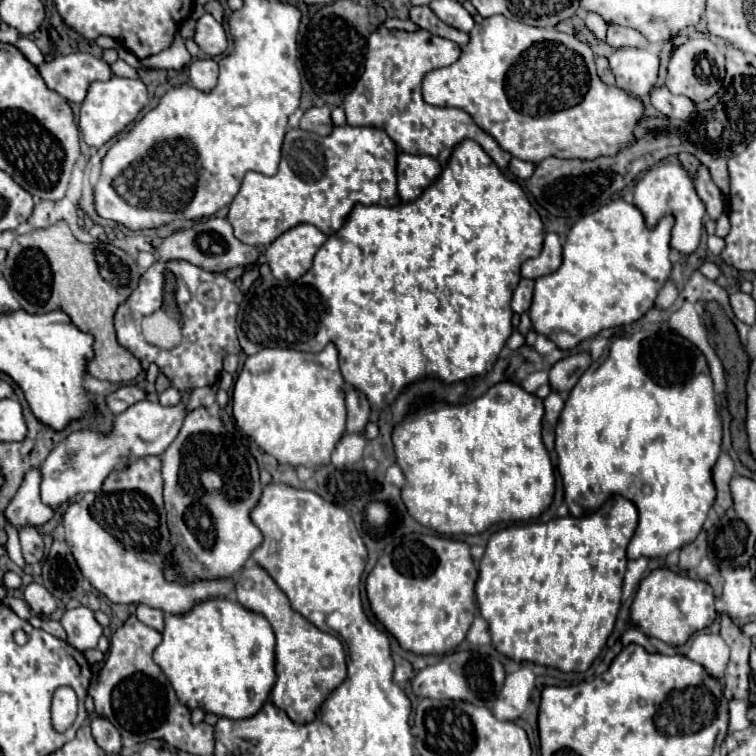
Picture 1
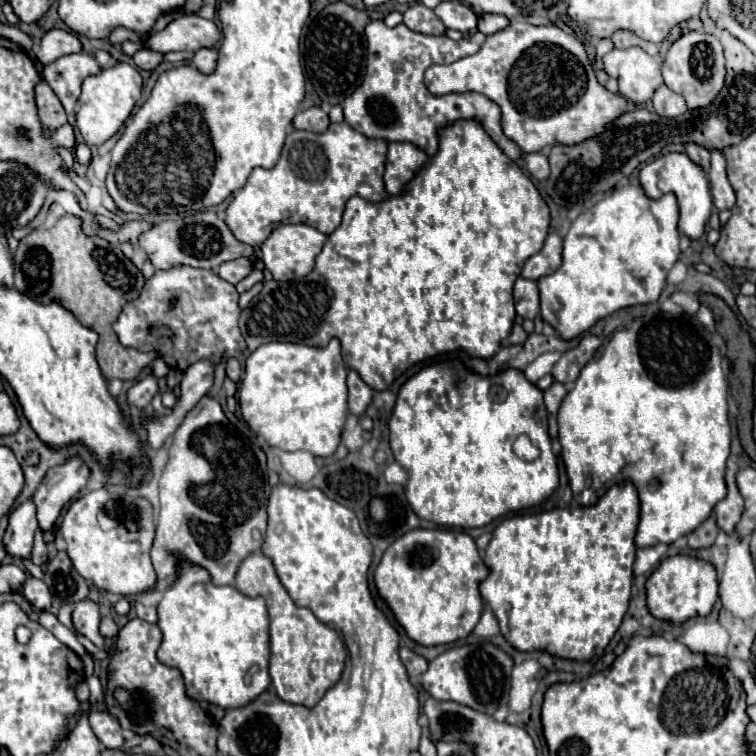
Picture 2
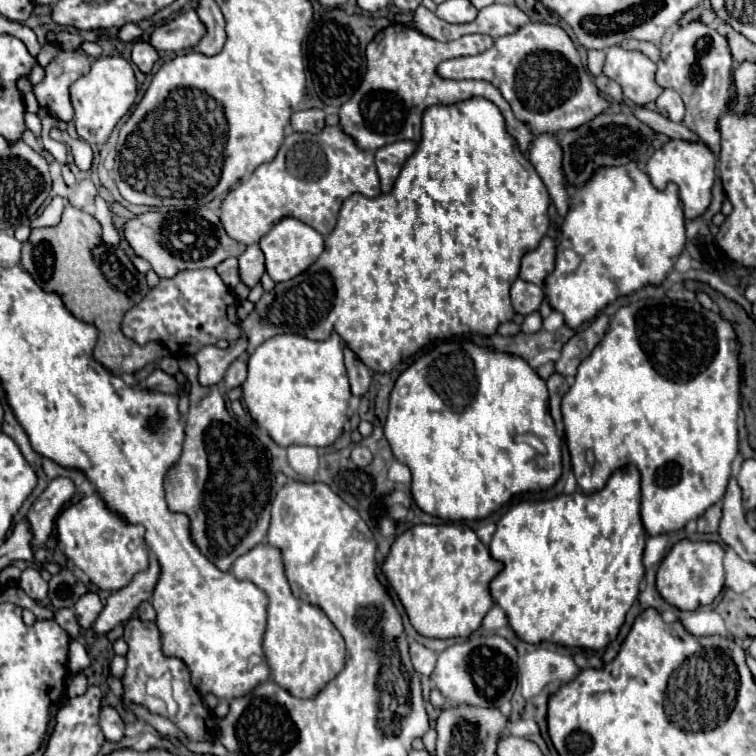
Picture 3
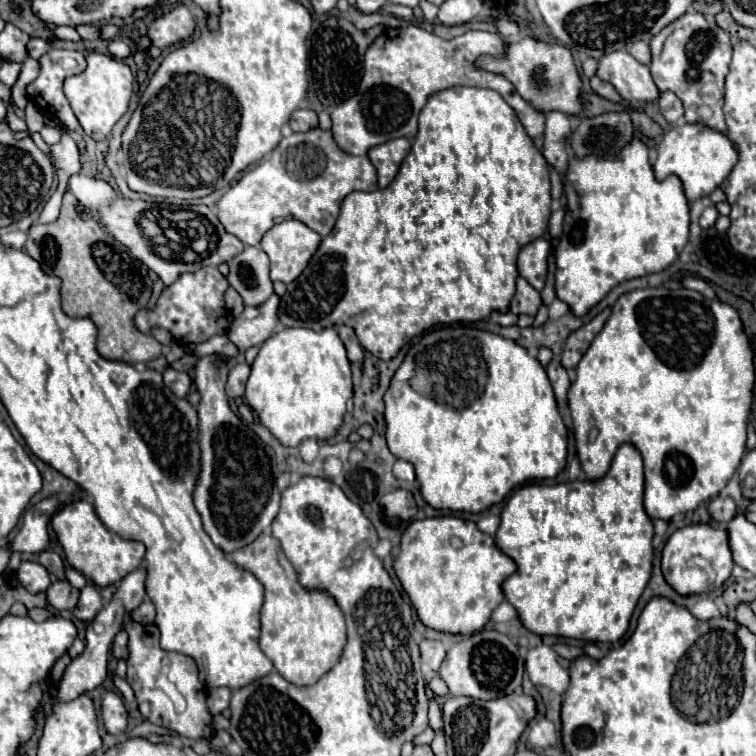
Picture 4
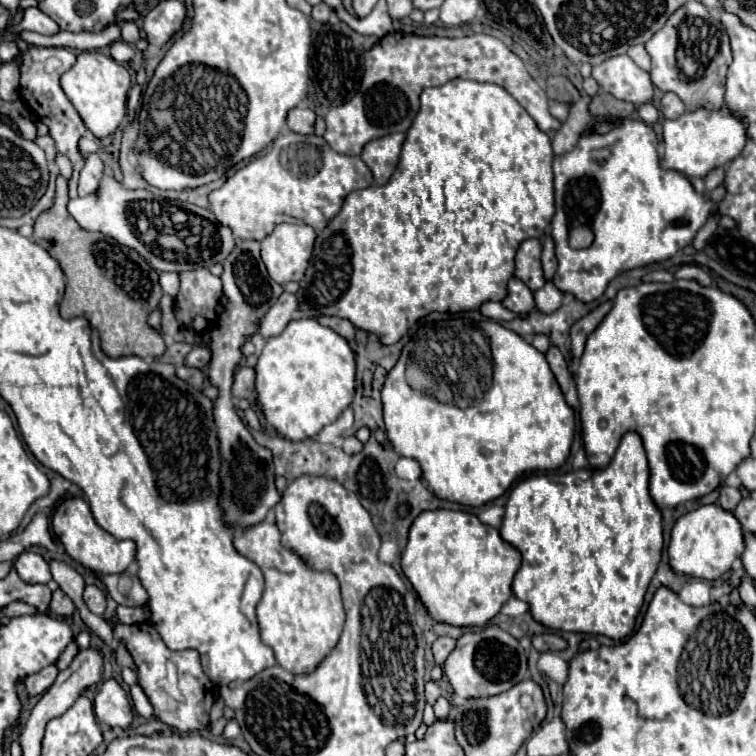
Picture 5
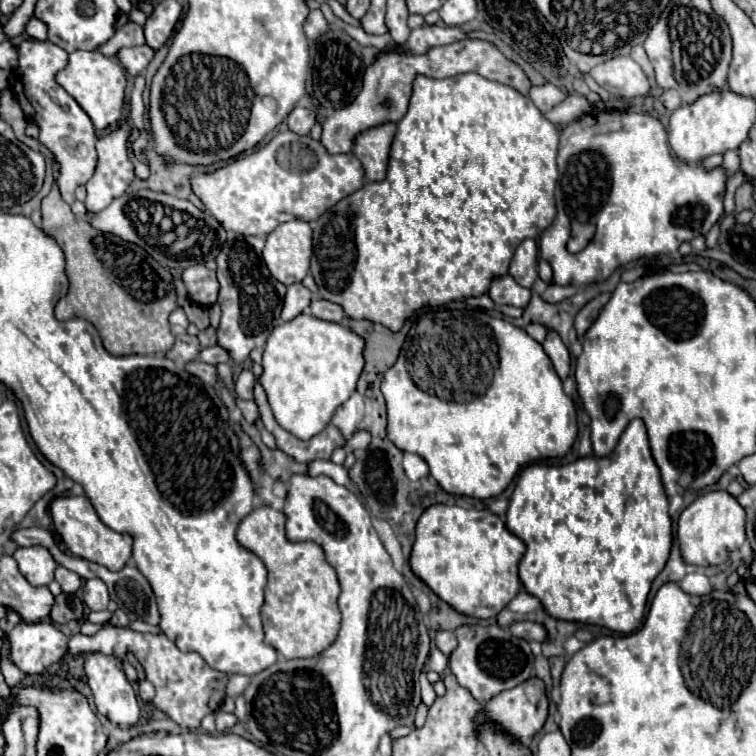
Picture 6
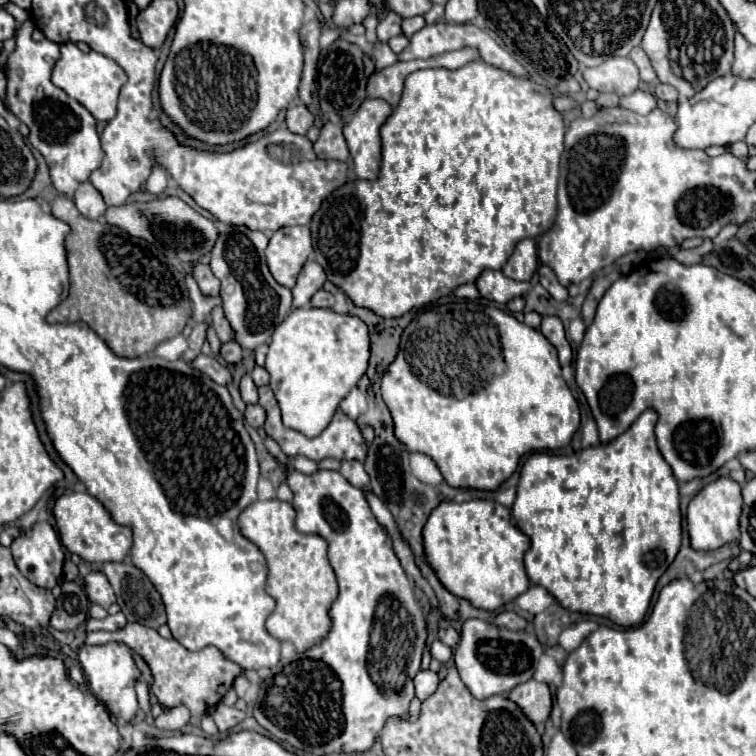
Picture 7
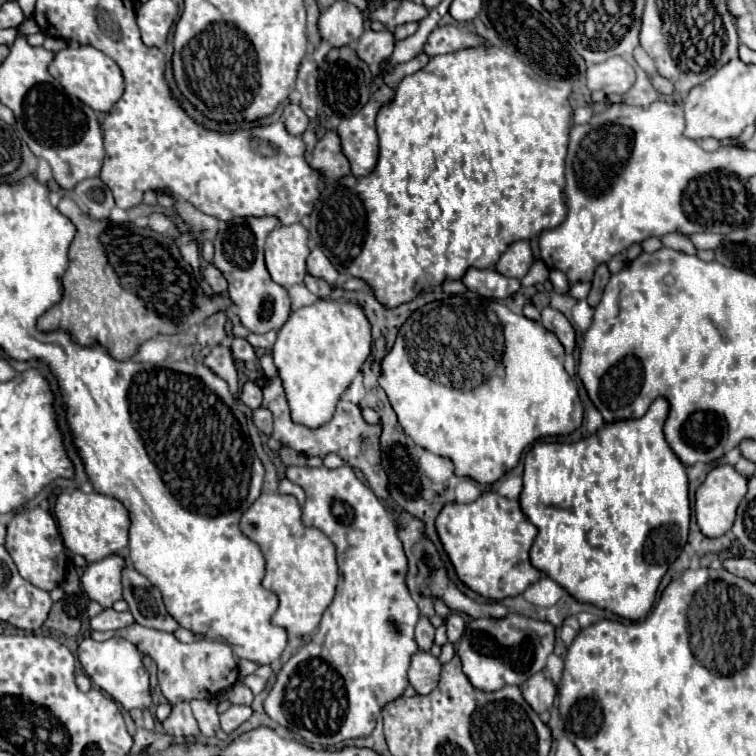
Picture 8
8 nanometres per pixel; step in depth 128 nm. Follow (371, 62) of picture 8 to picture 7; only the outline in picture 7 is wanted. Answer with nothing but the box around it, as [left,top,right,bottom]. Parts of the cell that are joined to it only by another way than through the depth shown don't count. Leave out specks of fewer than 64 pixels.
[376,12,402,42]

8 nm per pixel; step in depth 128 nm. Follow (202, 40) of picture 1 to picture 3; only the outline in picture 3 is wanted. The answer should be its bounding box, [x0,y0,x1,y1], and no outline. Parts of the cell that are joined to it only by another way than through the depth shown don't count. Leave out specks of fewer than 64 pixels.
[150,10,206,52]

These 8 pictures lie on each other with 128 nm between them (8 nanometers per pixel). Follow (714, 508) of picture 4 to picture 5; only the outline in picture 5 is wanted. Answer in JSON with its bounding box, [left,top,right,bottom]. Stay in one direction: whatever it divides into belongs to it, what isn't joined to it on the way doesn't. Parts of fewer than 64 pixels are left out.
[718,486,742,512]

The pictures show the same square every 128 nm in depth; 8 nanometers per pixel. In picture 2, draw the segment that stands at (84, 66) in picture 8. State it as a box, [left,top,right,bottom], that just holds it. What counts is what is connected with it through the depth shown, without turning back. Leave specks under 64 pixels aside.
[76,62,142,146]

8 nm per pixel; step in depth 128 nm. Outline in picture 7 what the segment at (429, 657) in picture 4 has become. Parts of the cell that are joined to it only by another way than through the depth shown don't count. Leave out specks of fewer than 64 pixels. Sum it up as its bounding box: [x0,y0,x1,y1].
[438,626,460,648]

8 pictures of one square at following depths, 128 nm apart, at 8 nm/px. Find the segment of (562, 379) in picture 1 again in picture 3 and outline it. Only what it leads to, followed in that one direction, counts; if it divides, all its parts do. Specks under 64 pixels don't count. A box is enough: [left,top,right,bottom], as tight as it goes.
[556,314,608,376]

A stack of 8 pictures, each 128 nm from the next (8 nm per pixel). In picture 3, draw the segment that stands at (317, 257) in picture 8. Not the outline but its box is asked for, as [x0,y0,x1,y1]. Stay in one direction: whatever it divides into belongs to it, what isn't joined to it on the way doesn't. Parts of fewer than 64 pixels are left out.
[196,336,246,386]

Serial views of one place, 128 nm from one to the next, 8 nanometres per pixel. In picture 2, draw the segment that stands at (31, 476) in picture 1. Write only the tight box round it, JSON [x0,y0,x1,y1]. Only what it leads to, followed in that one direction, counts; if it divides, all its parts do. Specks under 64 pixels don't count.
[4,498,38,558]

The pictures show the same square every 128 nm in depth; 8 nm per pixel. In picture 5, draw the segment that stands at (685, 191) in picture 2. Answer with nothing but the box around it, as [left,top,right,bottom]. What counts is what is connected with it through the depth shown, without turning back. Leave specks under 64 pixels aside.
[660,108,746,178]

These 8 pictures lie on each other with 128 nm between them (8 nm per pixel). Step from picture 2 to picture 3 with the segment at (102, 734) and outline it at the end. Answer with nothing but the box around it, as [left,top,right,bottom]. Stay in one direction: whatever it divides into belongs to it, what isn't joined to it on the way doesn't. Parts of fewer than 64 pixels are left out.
[98,706,124,742]

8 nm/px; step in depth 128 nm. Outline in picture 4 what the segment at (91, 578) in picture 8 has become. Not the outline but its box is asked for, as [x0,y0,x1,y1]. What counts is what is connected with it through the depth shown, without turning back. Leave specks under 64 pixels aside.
[72,586,102,622]

